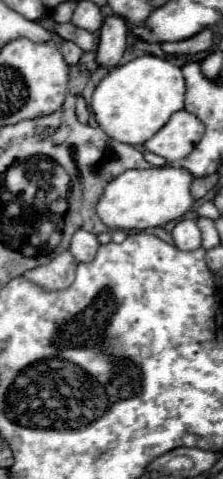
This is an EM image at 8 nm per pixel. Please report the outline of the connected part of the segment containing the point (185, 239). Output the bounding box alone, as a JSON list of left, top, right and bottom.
[171,219,201,251]

